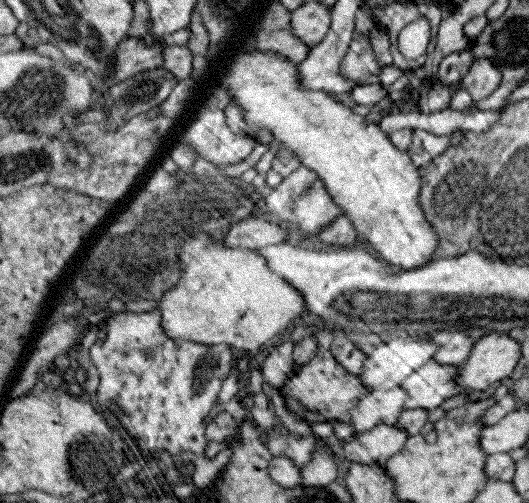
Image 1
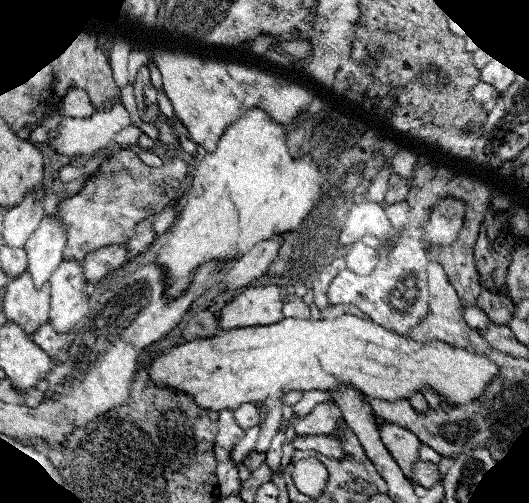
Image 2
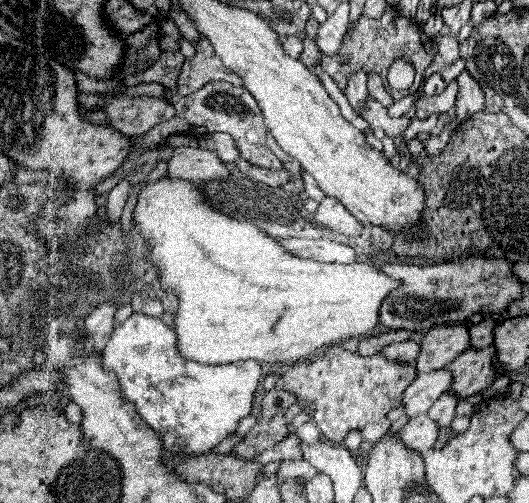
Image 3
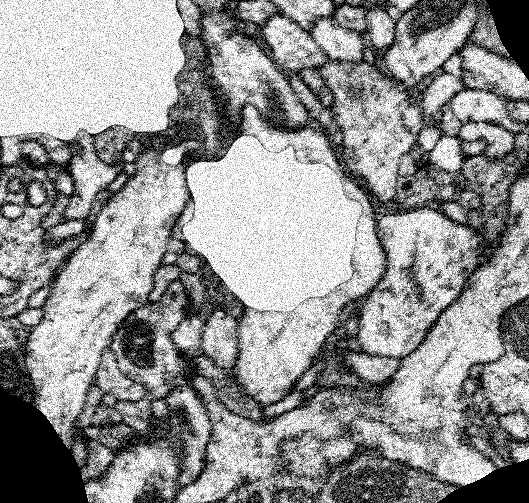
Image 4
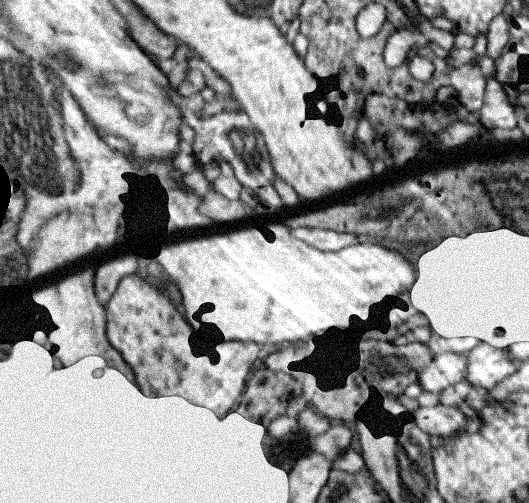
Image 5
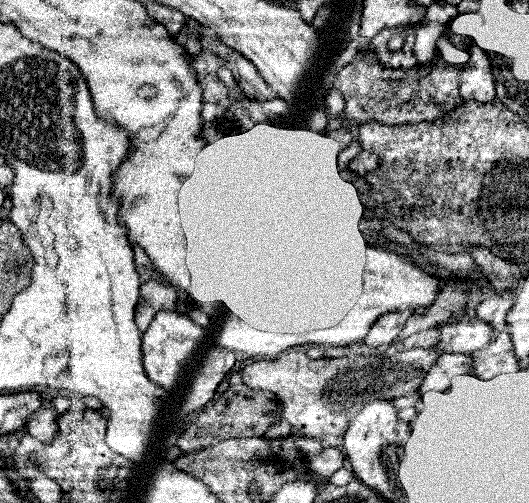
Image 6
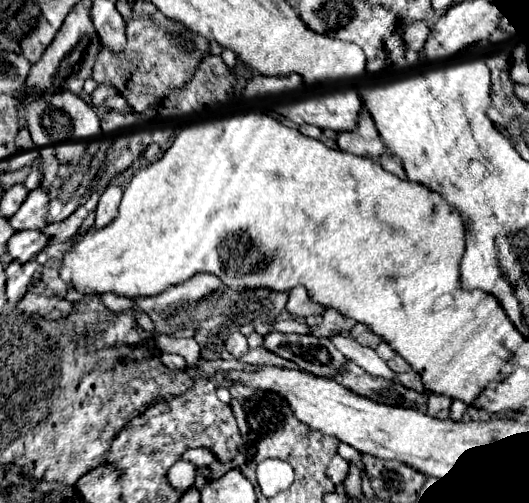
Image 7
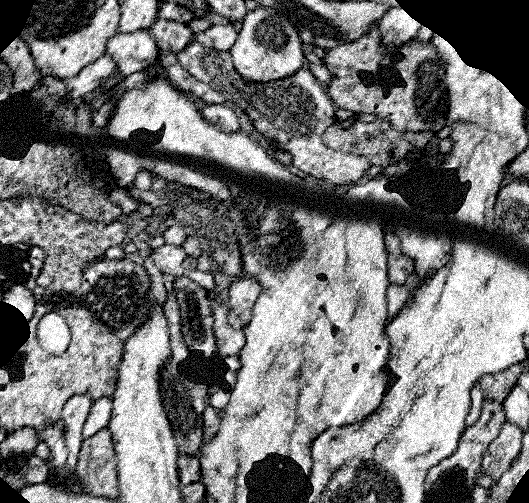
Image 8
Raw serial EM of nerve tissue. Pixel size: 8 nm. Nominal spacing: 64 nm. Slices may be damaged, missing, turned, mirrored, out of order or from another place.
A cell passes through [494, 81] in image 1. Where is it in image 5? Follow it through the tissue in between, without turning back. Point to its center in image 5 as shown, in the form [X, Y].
[497, 111]

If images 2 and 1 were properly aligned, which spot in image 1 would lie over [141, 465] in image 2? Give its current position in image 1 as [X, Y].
[505, 199]

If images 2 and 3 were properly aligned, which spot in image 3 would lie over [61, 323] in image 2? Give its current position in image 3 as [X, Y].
[455, 340]

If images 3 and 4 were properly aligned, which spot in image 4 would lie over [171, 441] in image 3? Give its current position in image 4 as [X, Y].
[474, 264]

